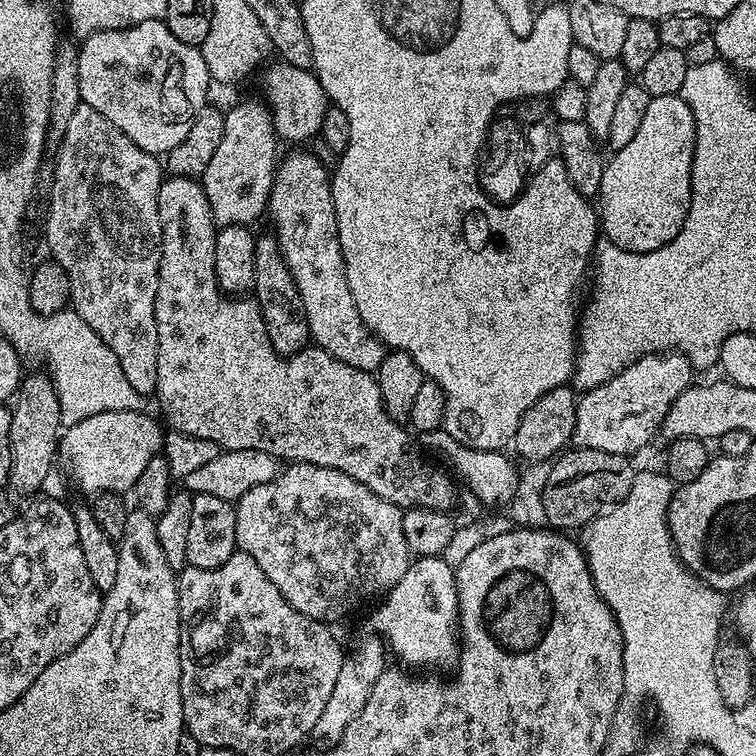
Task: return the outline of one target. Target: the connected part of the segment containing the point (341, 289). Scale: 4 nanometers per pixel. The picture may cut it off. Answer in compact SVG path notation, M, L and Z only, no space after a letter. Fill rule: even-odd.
M292 152L277 163L276 181L272 184L266 216L272 219L271 231L286 258L286 266L290 266L290 274L294 274L315 347L346 362L346 366L375 373L386 349L384 343L368 331L358 314L358 306L354 306L354 294L350 294L350 282L346 282L338 242L332 177L314 153Z

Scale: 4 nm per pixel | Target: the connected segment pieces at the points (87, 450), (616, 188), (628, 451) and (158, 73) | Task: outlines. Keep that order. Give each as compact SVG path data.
M143 410L90 414L90 418L82 418L82 422L63 429L58 449L59 463L64 463L73 482L87 494L127 493L138 482L138 474L142 474L150 458L161 455L166 432L160 429L161 421L157 420Z
M654 96L631 142L607 157L598 197L598 224L614 246L633 254L658 250L676 237L690 210L694 116L679 96Z
M661 352L654 356L641 356L621 372L614 374L606 383L591 388L576 401L576 421L572 434L572 444L577 448L602 450L606 454L631 457L632 452L640 452L660 431L660 423L666 418L670 406L694 383L694 369L690 361L680 352Z
M147 20L129 28L94 32L83 37L76 57L81 101L98 110L106 122L118 126L134 146L146 150L151 156L160 158L174 150L174 146L190 134L194 118L209 103L210 81L199 47L178 42L164 20Z

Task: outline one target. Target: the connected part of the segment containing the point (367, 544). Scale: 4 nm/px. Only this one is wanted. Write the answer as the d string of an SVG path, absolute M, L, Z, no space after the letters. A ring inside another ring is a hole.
M289 463L270 482L246 490L235 506L237 549L250 554L262 566L262 574L278 586L282 598L298 614L306 614L312 620L333 622L350 615L363 600L391 592L408 569L410 553L406 534L402 534L404 512L337 468Z

